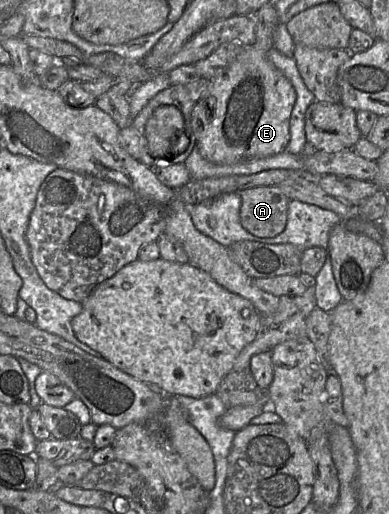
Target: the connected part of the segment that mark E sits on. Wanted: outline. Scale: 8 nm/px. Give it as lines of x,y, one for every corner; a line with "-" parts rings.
244,45
242,51
217,77
210,80
205,91
206,103
211,110
207,119
197,112
195,105
191,128
195,146
206,160
217,164
233,164
253,158
265,158
285,151
290,139
290,115
296,100
291,82
267,58
267,52
253,45

